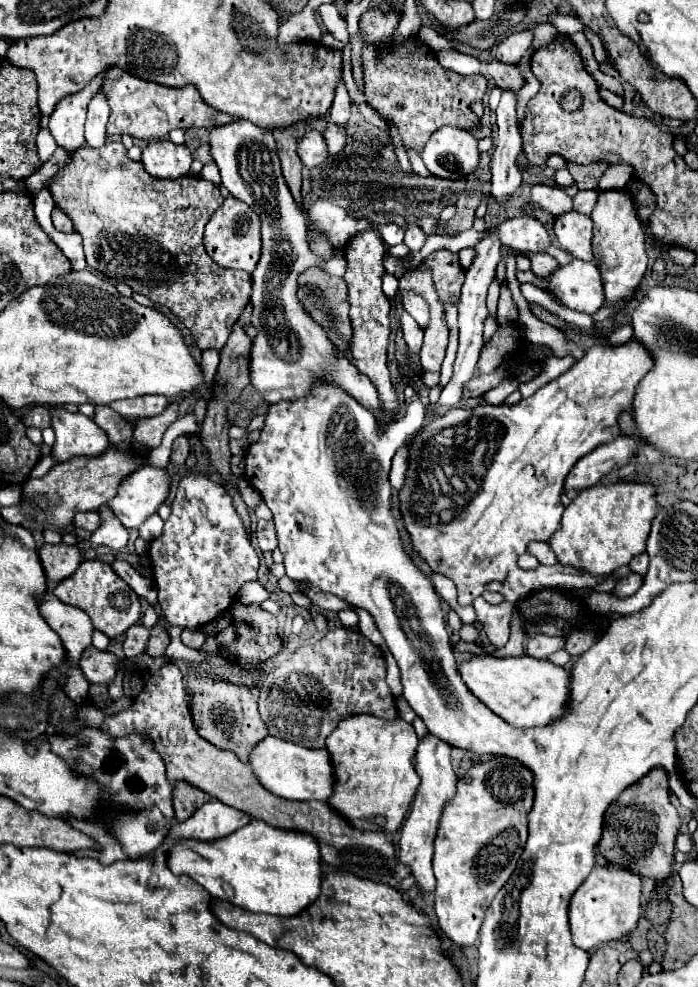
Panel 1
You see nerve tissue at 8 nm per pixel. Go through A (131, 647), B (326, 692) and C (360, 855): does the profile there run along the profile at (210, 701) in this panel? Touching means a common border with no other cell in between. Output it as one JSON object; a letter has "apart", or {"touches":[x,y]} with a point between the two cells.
{"A":"apart","B":{"touches":[262,718]},"C":{"touches":[210,742]}}

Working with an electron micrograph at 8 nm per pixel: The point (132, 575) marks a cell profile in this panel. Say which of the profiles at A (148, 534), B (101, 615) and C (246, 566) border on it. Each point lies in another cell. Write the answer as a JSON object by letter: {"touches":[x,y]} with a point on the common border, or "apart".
{"A":"apart","B":{"touches":[124,580]},"C":{"touches":[156,589]}}

